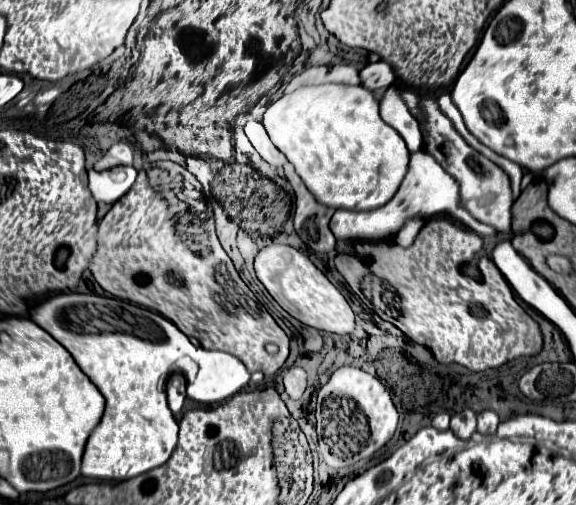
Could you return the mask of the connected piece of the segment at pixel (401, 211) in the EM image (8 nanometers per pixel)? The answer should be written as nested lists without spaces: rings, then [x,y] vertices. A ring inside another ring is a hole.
[[[424,150],[416,152],[410,156],[410,168],[408,174],[400,186],[400,190],[396,192],[396,196],[370,212],[356,212],[356,210],[336,210],[332,220],[330,220],[330,230],[334,232],[334,236],[338,240],[388,240],[392,238],[404,224],[406,218],[412,216],[438,216],[438,214],[446,214],[458,222],[462,222],[464,226],[468,226],[470,230],[478,232],[480,236],[494,236],[496,228],[478,222],[476,218],[472,218],[472,214],[468,210],[464,210],[462,202],[460,202],[460,184],[446,172],[442,170],[442,166]]]

